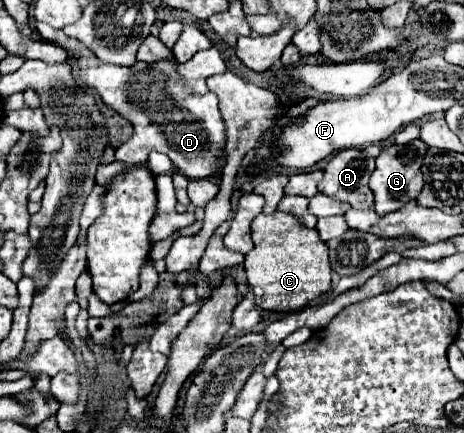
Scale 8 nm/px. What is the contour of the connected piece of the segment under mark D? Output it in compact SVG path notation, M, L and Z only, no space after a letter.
M38 22L36 28L46 42L54 42L66 48L68 54L76 58L80 68L80 84L86 88L94 88L106 106L122 114L134 126L134 134L128 140L128 144L116 150L116 160L126 164L140 164L142 150L156 150L166 154L186 178L200 180L220 172L220 158L224 156L224 118L218 110L218 98L216 94L190 94L176 70L176 62L136 62L136 66L132 68L104 64L80 42L68 38L62 30L54 30L52 26L42 22Z

